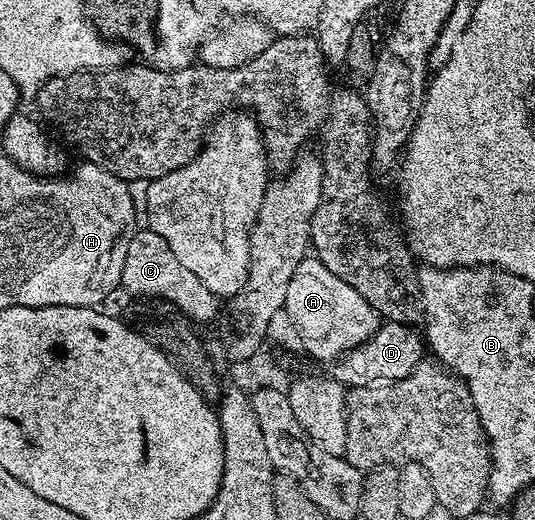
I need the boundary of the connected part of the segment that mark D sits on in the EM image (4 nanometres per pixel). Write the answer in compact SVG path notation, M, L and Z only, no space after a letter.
M401 320L386 321L389 322L386 326L385 323L378 325L375 333L370 336L362 346L356 346L353 350L350 350L348 354L343 354L340 358L336 359L335 365L332 367L334 370L331 370L332 377L336 378L342 386L352 388L355 386L371 386L378 380L394 382L403 376L412 374L414 368L426 357L427 343L420 329L412 330L411 327L404 326L403 323L397 321Z

